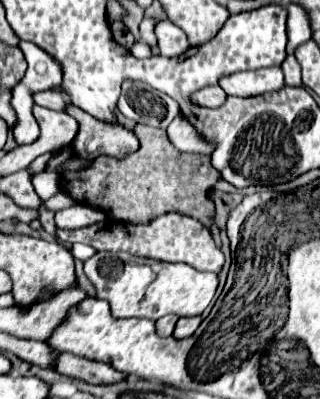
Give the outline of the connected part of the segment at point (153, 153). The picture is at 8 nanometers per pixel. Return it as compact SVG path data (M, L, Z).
M138 123L134 133L140 141L140 149L136 153L130 153L124 159L96 157L86 169L62 171L60 189L76 203L88 203L100 211L104 209L104 213L114 221L148 223L152 217L176 211L180 215L200 219L202 225L210 227L214 217L214 203L210 201L208 193L220 179L220 173L210 163L210 155L182 153L174 149L166 129Z

